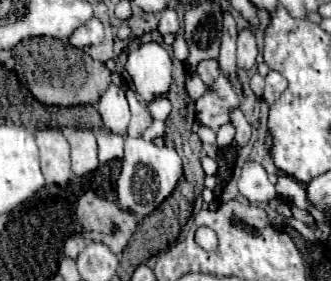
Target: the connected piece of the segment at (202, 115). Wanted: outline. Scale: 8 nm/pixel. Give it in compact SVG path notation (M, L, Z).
M219 73L217 81L203 97L197 99L197 121L213 131L229 121L229 109L239 107L237 93L233 91L231 81Z

